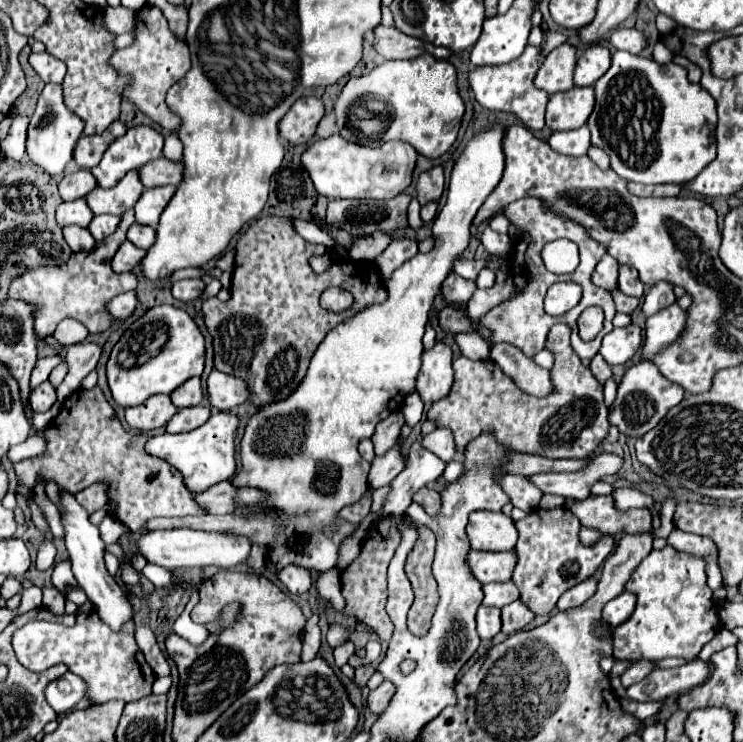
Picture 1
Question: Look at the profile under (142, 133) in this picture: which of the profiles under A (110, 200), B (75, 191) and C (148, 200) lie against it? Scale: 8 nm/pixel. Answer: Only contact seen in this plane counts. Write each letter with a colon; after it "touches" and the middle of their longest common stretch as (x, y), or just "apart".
A: touches (118, 181)
B: touches (93, 176)
C: apart

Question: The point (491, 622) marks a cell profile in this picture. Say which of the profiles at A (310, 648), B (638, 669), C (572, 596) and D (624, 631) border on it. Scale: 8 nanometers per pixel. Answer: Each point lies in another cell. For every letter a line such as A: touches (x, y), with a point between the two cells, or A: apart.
A: apart
B: apart
C: apart
D: apart

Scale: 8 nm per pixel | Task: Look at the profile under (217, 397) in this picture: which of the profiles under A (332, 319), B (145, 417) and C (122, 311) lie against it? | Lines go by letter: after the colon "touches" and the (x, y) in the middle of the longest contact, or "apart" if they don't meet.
A: touches (238, 378)
B: apart
C: apart

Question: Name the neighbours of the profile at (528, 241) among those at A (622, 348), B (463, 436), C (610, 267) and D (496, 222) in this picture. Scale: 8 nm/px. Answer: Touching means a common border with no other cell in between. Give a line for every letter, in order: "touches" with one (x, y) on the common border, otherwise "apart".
A: touches (602, 339)
B: touches (569, 337)
C: touches (593, 272)
D: touches (506, 216)

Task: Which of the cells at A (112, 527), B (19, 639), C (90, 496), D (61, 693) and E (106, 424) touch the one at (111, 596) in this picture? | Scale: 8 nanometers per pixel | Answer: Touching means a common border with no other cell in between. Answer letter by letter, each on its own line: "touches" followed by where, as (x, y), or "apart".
A: touches (100, 535)
B: touches (108, 625)
C: touches (81, 504)
D: apart
E: touches (67, 492)

